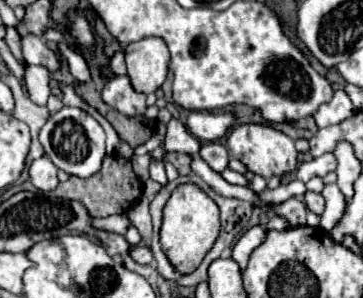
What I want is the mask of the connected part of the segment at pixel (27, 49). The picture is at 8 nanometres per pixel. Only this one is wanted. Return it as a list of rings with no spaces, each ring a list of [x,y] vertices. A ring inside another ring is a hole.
[[[24,35],[22,37],[22,55],[26,63],[32,65],[44,65],[48,71],[58,69],[58,55],[42,41],[38,35]]]

